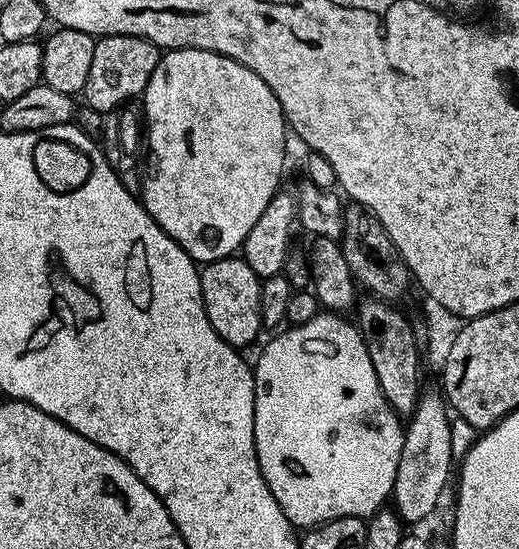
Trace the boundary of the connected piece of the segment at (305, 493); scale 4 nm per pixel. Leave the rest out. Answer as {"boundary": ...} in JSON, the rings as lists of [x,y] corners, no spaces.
{"boundary":[[[319,313],[312,321],[304,321],[299,327],[287,326],[279,330],[275,339],[266,343],[266,348],[258,355],[258,364],[253,364],[254,373],[254,444],[260,461],[260,473],[268,481],[268,489],[272,489],[272,497],[276,497],[276,505],[293,523],[295,528],[309,529],[319,523],[327,523],[336,517],[360,517],[366,519],[371,513],[383,510],[382,503],[391,496],[396,481],[397,465],[400,462],[403,420],[384,401],[384,393],[380,393],[380,381],[376,381],[376,369],[372,369],[372,357],[368,357],[368,349],[362,340],[362,334],[353,322],[350,323],[338,313]]]}

